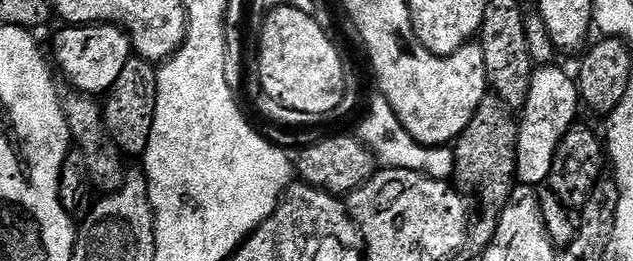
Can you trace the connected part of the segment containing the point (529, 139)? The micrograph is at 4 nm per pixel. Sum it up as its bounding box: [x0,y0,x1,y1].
[517,66,579,186]

